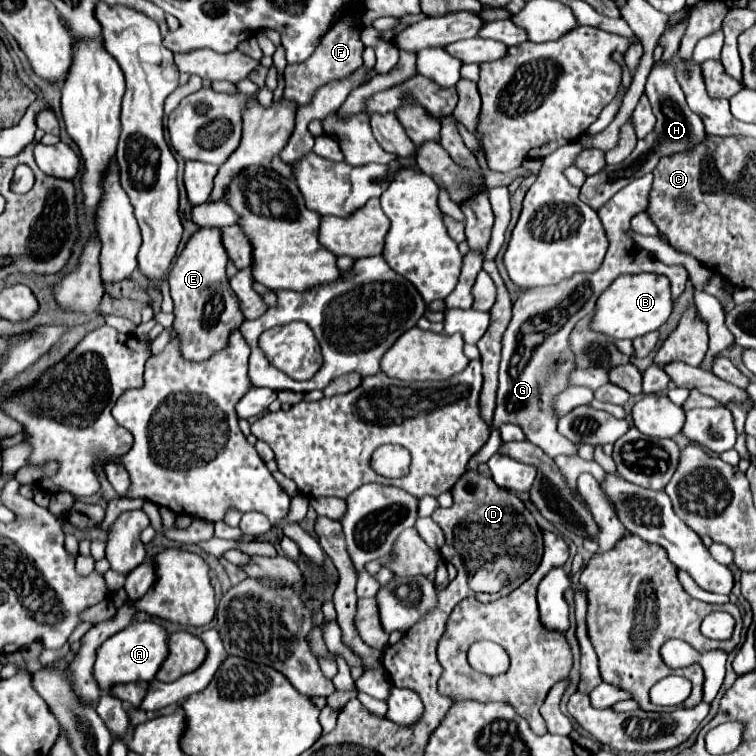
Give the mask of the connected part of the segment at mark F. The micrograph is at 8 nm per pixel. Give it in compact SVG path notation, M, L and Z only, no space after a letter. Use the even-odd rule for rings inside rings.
M352 17L338 19L328 29L328 33L322 37L320 45L316 47L316 51L306 61L286 67L286 71L284 71L284 77L286 77L284 97L290 101L294 99L298 105L310 103L310 99L318 87L322 87L324 83L328 83L332 79L348 77L352 71L356 71L362 65L362 49L364 49L364 45L360 41L360 25L356 25Z

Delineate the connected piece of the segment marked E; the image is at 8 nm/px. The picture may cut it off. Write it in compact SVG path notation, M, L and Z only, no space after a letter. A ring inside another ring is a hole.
M198 229L170 269L168 283L174 301L172 331L180 337L180 351L188 361L206 361L226 349L230 333L240 325L238 301L226 279L226 263L228 255L220 241L220 229Z

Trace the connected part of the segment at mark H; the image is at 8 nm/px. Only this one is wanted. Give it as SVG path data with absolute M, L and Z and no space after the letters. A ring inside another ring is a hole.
M654 63L654 69L650 71L648 81L646 81L646 95L648 95L654 115L656 115L656 127L644 139L638 141L636 149L632 151L632 155L628 155L626 161L622 161L620 165L606 165L600 173L586 179L586 183L580 189L580 201L584 201L592 209L600 209L616 191L620 191L630 181L644 177L646 173L652 173L662 157L694 149L698 143L706 141L704 123L694 111L688 109L684 91L680 89L680 85L674 77L672 63L668 63L666 67L662 67L662 63Z

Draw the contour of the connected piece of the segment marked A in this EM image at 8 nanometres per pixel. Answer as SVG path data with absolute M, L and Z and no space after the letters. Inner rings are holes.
M130 623L126 629L118 631L114 637L108 637L96 651L94 679L102 693L110 695L114 685L132 683L132 681L152 681L160 663L168 655L166 631L156 623Z

